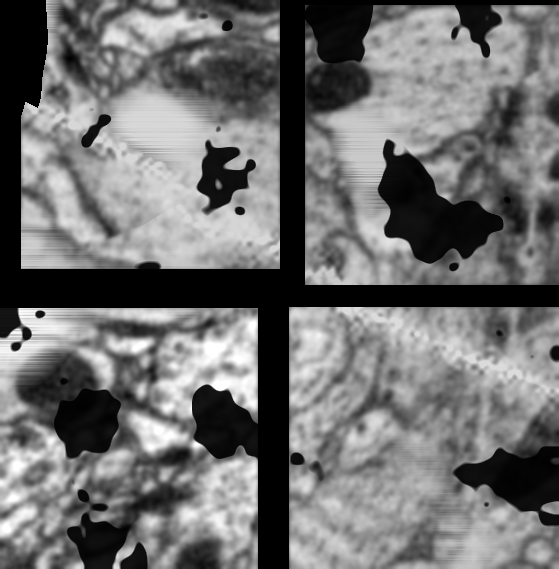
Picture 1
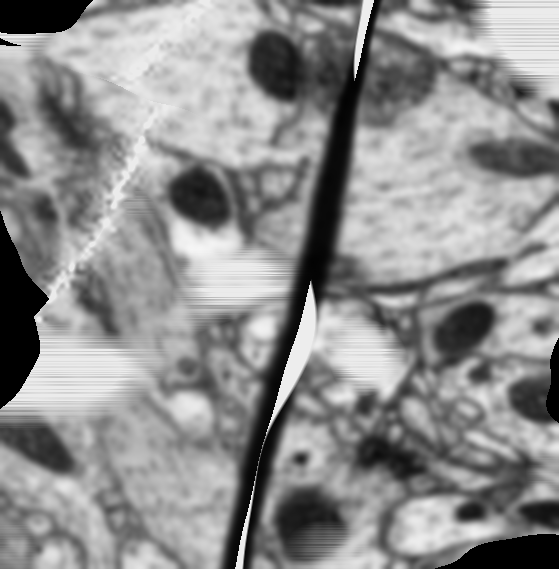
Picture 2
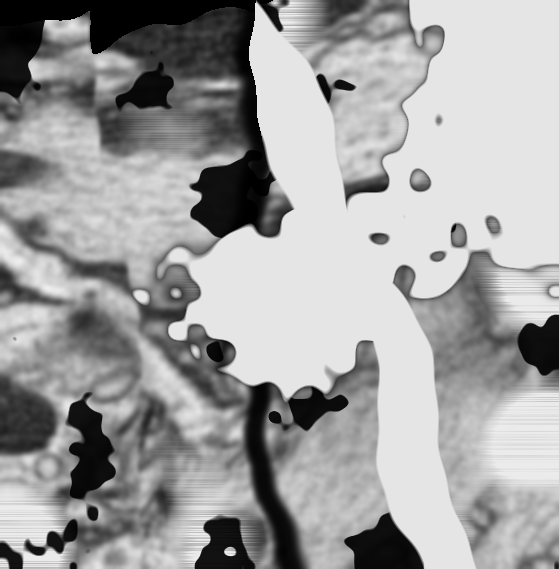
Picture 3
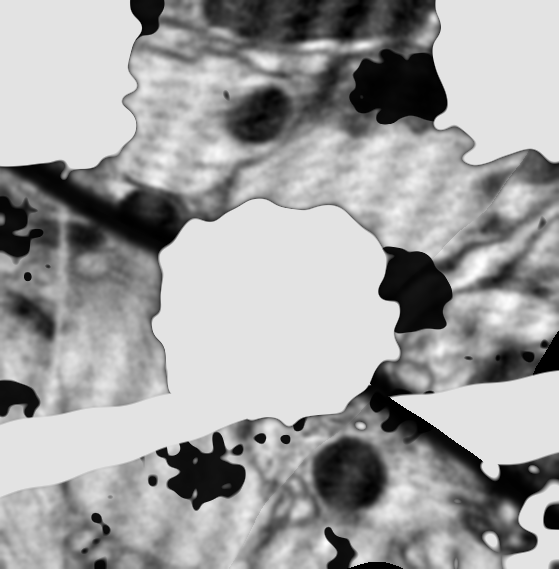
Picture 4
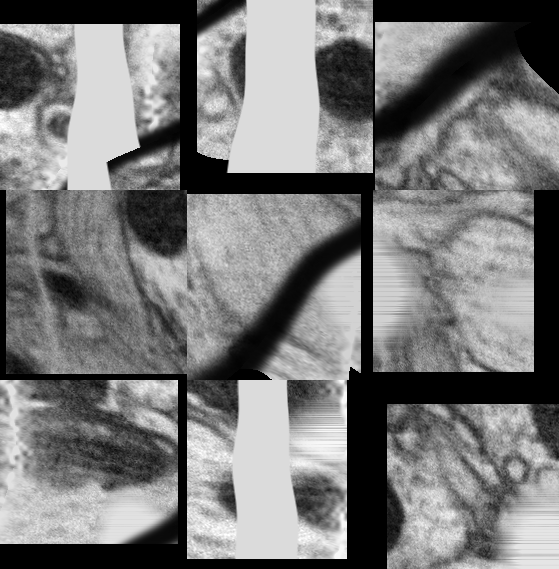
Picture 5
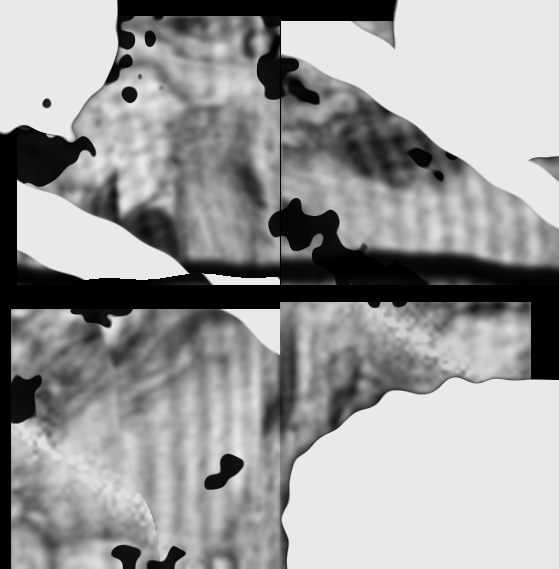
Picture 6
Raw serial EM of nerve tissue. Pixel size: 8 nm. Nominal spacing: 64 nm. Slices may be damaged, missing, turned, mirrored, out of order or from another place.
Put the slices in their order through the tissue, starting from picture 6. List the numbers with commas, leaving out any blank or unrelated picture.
6, 5, 4, 3, 2, 1

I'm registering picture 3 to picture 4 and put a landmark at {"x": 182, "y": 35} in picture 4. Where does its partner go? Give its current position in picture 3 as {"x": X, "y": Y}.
{"x": 381, "y": 19}

